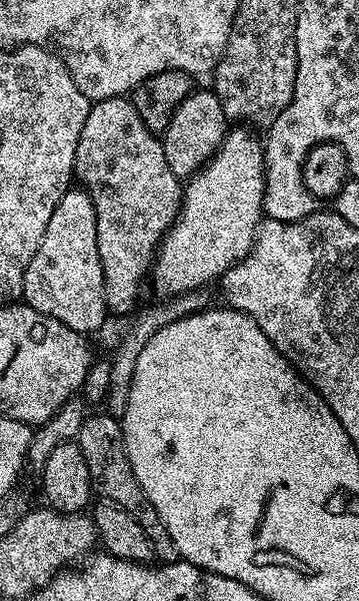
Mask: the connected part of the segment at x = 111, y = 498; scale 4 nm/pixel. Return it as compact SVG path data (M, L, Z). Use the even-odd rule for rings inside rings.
M108 413L86 414L75 442L83 453L83 461L87 461L87 473L91 473L94 496L98 500L108 501L127 509L127 513L131 513L131 517L135 517L135 521L139 521L139 525L143 525L143 533L147 533L153 546L153 554L161 563L178 562L179 556L171 541L171 533L167 533L163 521L159 521L159 513L155 513L151 501L147 501L139 481L135 481L135 473L131 469L131 461L127 457L125 438L121 432L118 416Z

